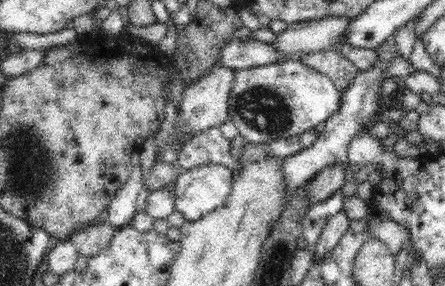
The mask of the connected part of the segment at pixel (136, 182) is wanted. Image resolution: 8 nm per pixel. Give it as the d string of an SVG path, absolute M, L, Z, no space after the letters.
M133 167L130 178L116 191L116 197L110 201L102 220L118 230L127 226L137 214L138 192L143 186L142 167Z

